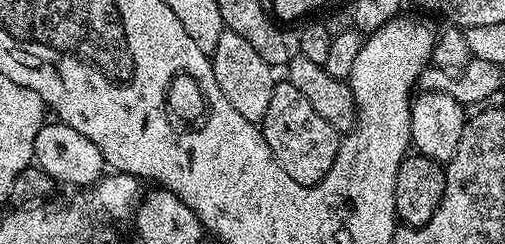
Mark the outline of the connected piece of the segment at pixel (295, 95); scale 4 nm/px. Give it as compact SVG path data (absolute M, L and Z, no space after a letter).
M286 80L276 85L261 129L265 144L269 144L277 164L281 164L281 168L285 168L285 172L302 186L316 186L329 172L339 151L340 131L331 127L322 116L317 116L309 100L305 100L305 96L301 96L301 92Z

